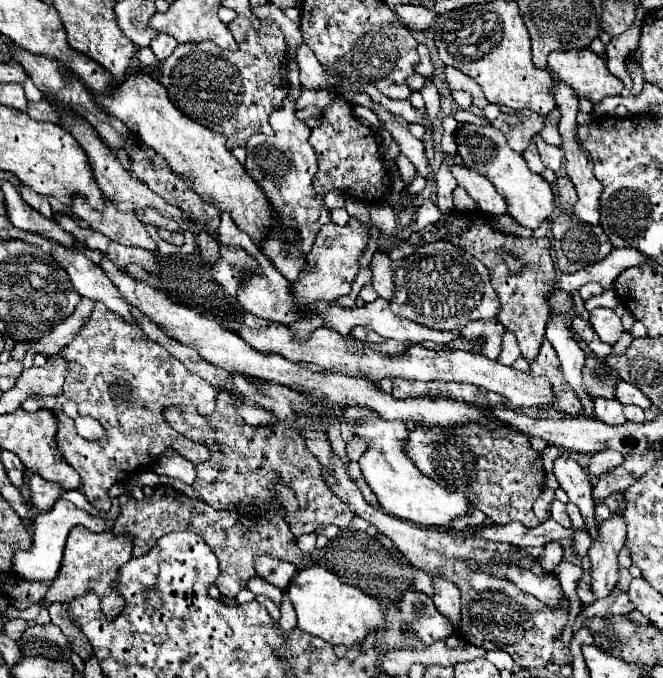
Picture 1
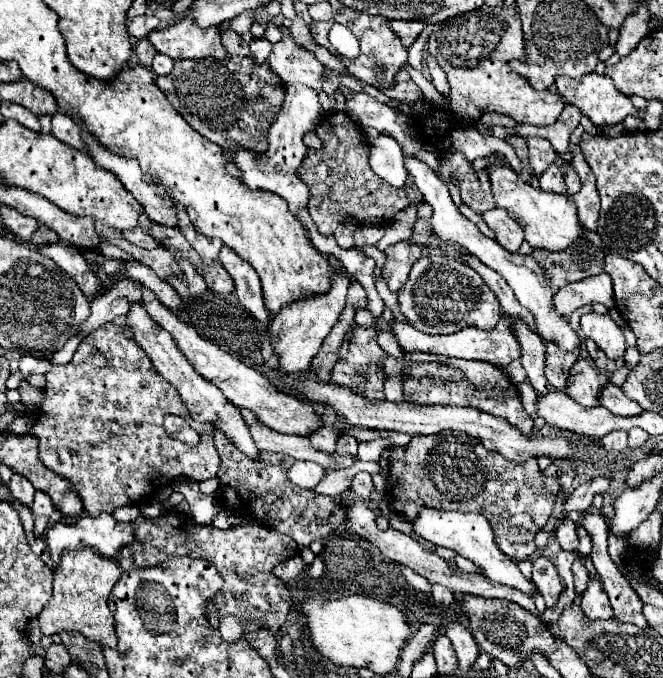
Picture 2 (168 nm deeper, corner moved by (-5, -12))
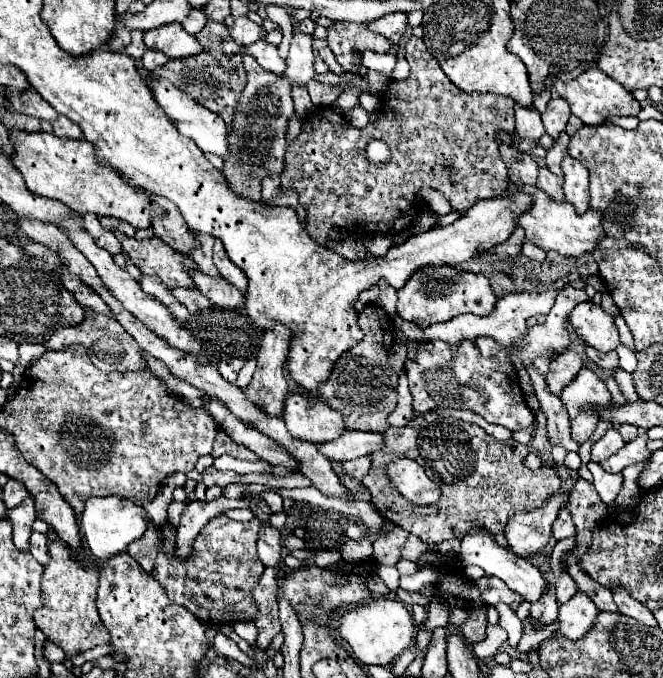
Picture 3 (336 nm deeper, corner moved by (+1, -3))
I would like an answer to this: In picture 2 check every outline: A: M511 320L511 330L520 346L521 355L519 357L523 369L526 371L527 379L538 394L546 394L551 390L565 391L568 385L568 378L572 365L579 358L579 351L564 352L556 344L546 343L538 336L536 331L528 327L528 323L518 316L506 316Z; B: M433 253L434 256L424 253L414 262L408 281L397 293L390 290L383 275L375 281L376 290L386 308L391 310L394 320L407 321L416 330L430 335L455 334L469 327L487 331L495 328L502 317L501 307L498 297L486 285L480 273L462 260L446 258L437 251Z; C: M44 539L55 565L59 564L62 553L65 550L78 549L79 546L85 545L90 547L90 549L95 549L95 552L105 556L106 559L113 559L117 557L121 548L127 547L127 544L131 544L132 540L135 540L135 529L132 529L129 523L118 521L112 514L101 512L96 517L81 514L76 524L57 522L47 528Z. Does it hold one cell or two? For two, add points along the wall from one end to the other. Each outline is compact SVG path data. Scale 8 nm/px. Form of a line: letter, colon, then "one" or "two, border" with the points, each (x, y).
A: two, border (547, 343), (544, 348), (543, 373), (545, 379), (555, 389)
B: two, border (397, 293), (399, 308), (405, 320)
C: one

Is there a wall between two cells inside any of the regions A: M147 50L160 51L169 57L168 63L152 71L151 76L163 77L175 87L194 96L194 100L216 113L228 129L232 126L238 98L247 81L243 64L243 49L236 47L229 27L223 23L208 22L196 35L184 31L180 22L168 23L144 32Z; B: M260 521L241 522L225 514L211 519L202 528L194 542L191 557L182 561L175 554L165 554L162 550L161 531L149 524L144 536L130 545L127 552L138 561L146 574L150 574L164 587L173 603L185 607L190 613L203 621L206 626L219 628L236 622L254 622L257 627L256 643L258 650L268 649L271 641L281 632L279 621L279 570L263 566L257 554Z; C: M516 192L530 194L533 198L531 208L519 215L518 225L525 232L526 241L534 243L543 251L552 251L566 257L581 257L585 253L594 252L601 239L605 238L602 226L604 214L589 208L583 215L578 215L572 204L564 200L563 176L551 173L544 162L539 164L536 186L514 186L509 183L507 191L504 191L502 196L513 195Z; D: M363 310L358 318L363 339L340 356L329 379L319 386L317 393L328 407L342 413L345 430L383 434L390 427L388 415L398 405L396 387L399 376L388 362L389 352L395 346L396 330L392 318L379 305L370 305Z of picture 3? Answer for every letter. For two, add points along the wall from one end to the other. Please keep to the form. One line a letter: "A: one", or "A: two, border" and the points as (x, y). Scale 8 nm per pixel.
A: two, border (195, 35), (195, 39), (201, 46), (199, 52), (181, 58), (169, 59)
B: two, border (265, 567), (250, 592), (256, 608), (254, 621)
C: two, border (535, 186), (543, 190), (551, 198), (563, 200)
D: one

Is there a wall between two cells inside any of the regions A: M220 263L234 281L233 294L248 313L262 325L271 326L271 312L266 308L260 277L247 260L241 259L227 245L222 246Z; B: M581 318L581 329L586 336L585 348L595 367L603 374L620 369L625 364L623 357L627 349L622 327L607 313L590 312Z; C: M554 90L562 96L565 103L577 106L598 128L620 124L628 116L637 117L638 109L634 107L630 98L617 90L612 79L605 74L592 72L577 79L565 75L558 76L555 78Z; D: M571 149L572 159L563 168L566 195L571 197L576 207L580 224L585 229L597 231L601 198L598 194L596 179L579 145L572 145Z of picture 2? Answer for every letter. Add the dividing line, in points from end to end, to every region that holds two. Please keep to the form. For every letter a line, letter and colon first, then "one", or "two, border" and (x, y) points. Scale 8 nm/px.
A: one
B: two, border (586, 339), (591, 339), (609, 357), (622, 357)
C: one
D: two, border (568, 164), (577, 173), (580, 181), (580, 188), (574, 195), (570, 196)

